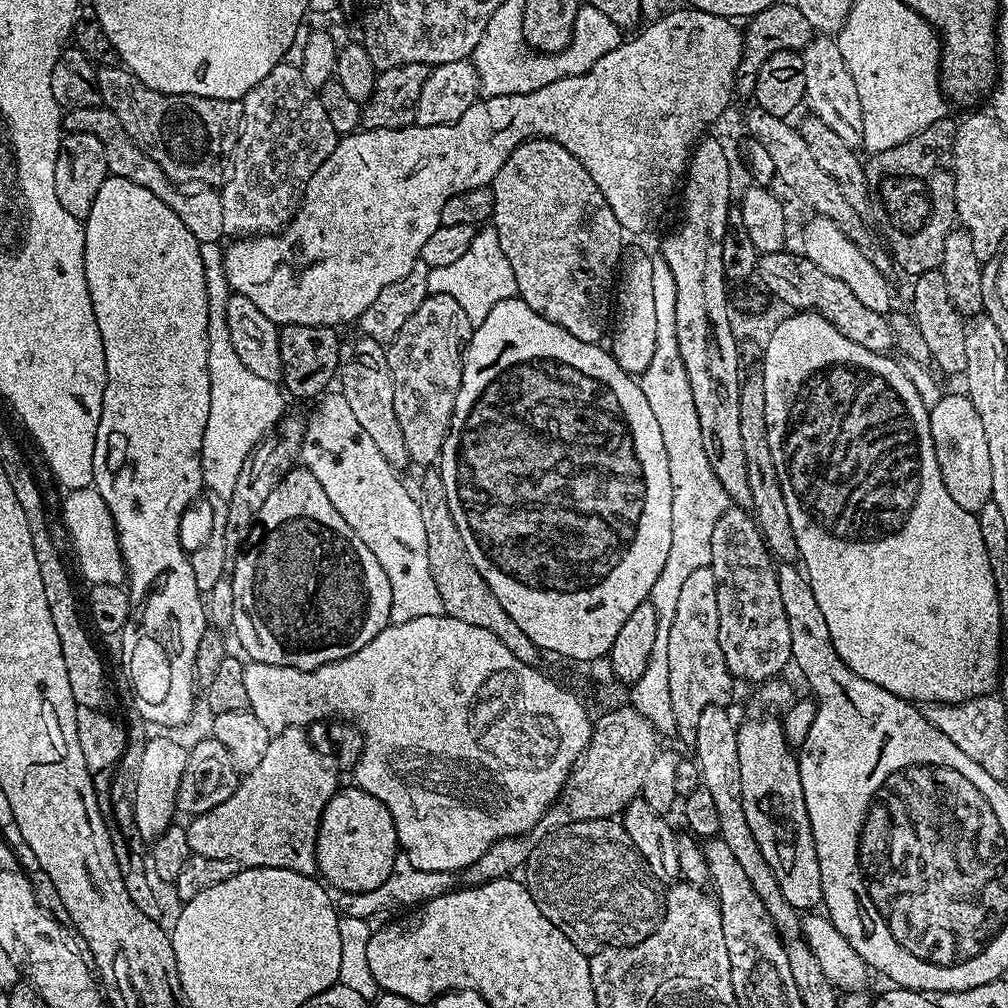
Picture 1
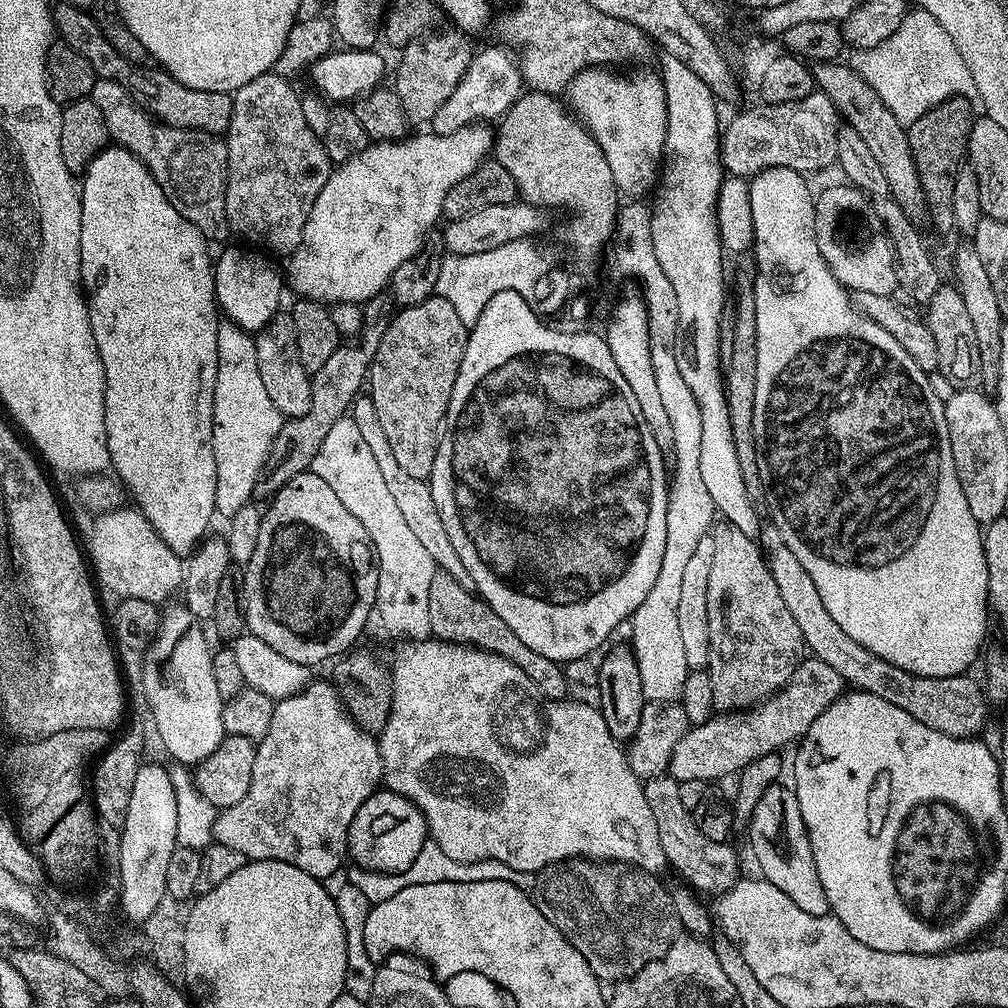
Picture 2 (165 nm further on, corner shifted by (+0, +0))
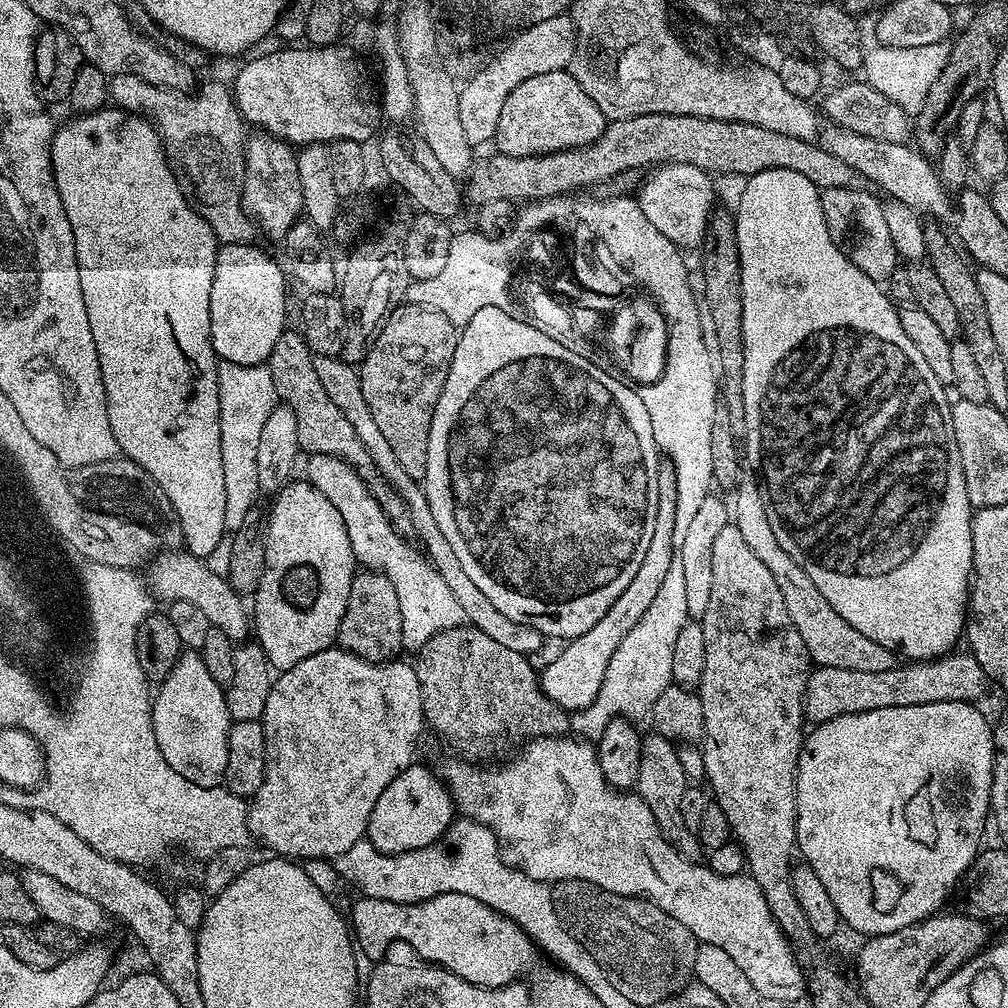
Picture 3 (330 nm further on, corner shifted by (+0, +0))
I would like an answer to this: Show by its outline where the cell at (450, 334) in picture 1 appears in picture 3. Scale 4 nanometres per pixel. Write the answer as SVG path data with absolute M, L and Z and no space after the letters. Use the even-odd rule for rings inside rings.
M407 302L398 304L389 311L372 348L366 354L366 358L360 361L358 371L362 382L362 395L366 397L366 406L370 406L370 415L378 425L378 430L382 430L390 450L394 450L394 458L398 458L402 470L406 470L410 478L423 481L426 474L430 422L434 418L438 398L446 386L446 378L450 374L450 362L454 362L458 329L452 325L450 318L446 318L446 314L438 310L430 310Z

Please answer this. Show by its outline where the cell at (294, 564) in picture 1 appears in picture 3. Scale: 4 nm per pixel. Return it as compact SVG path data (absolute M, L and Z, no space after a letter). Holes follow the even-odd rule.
M293 479L275 493L273 500L276 501L268 516L264 541L266 570L254 593L254 636L256 632L255 639L266 654L269 665L273 669L283 670L293 668L302 662L302 658L310 658L310 654L333 647L342 614L346 614L346 602L350 598L352 578L358 571L358 561L346 534L342 514L338 514L334 502L330 502L330 498L326 498L326 494L318 491L307 479Z

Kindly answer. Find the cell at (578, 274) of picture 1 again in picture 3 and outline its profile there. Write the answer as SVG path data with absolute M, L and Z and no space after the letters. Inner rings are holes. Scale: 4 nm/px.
M561 70L550 74L534 74L526 82L510 90L510 98L502 105L502 118L498 118L498 130L494 137L495 151L501 156L547 156L553 152L564 152L567 148L585 148L593 144L604 132L606 121L602 110L578 86L571 71Z

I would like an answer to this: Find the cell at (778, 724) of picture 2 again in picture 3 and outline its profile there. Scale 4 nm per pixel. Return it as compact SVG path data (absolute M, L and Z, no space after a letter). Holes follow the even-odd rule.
M953 650L947 656L938 656L934 660L918 660L904 662L904 665L894 666L890 670L846 670L838 666L822 668L813 667L808 674L808 689L804 691L804 714L813 725L825 724L846 714L858 714L866 710L886 710L894 706L922 706L930 702L969 702L979 701L979 696L990 685L990 677L978 666L971 651Z

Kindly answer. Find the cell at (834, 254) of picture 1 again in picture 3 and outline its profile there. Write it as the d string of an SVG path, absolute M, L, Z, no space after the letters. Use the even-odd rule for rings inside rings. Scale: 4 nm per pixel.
M825 188L821 191L822 214L826 218L826 230L830 230L830 238L834 246L846 256L862 274L877 282L887 281L888 277L898 268L898 257L894 250L894 242L890 238L890 229L886 226L886 214L883 203L868 193L868 190L858 188Z

